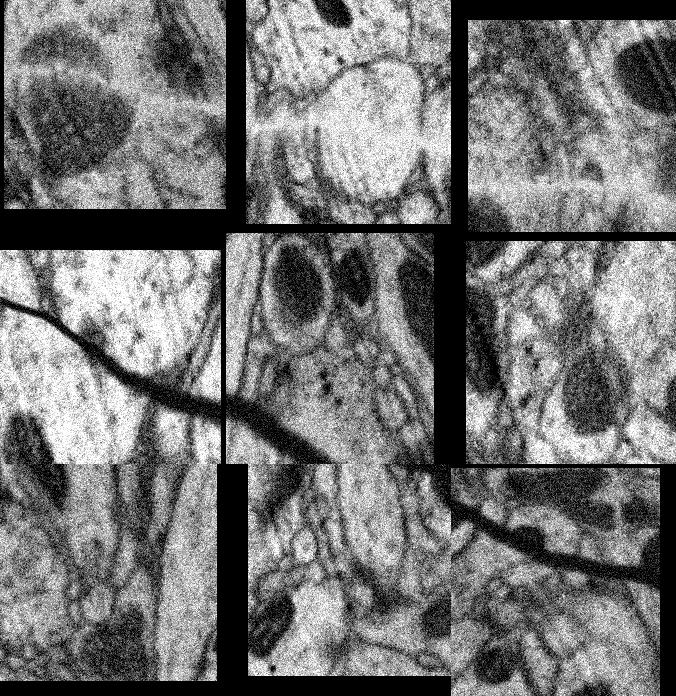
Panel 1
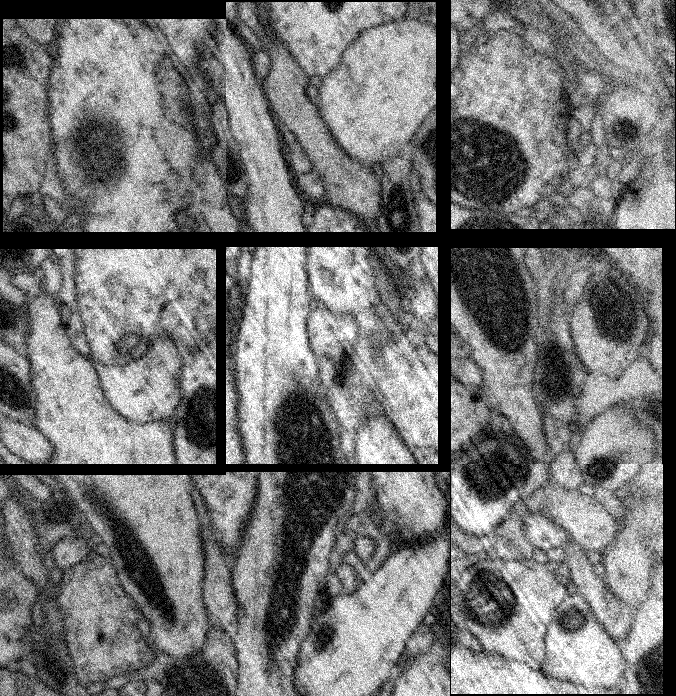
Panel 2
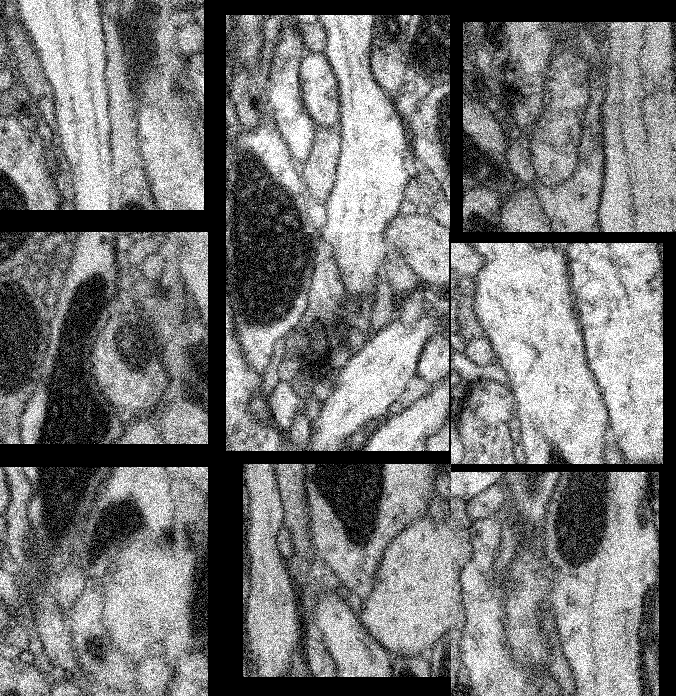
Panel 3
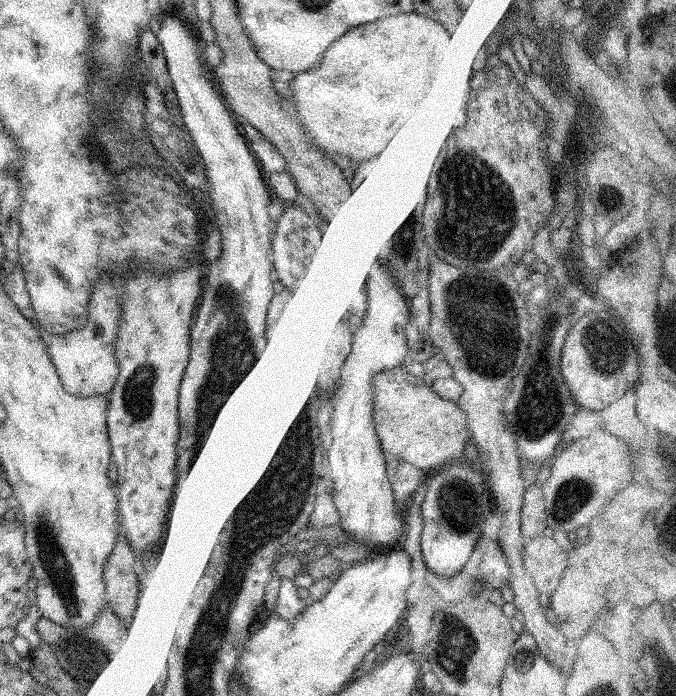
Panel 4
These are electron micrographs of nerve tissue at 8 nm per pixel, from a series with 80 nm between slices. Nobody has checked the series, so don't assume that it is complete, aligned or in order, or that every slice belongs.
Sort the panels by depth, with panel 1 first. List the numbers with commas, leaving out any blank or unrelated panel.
1, 2, 4, 3

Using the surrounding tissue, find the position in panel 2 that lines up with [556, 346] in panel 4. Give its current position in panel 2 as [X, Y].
[565, 307]

